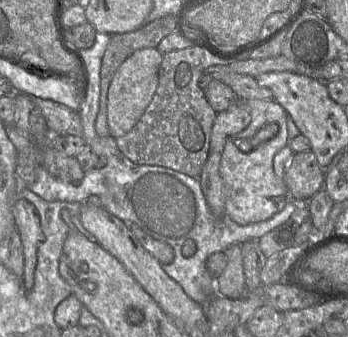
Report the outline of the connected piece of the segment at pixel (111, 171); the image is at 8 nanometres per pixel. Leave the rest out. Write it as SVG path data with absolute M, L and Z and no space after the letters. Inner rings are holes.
M98 134L96 136L90 146L100 160L96 168L86 172L80 184L63 182L52 176L44 167L38 166L35 181L26 187L48 202L84 203L89 196L98 196L101 206L127 226L135 223L154 239L165 242L173 248L173 261L162 265L162 268L182 287L189 298L200 305L208 302L216 293L216 280L213 280L206 267L208 257L224 252L233 245L259 240L286 223L300 205L290 200L285 208L272 218L244 226L237 224L226 214L215 217L206 202L199 178L171 168L136 164L122 153L116 138L101 137ZM188 240L196 244L196 252L191 257L185 257L182 253L183 244Z

